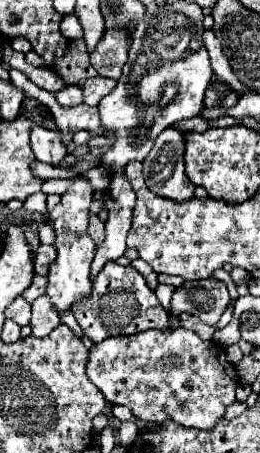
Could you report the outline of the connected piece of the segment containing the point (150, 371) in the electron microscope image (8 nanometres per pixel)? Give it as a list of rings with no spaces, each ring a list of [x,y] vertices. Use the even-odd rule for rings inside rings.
[[[149,329],[135,335],[119,335],[105,339],[99,345],[93,345],[89,351],[86,373],[91,383],[105,395],[111,405],[125,405],[133,411],[137,419],[143,421],[175,421],[183,427],[193,429],[211,429],[219,419],[223,419],[229,405],[235,403],[237,389],[237,373],[231,365],[231,375],[227,367],[221,363],[223,353],[211,341],[199,339],[193,331],[187,329]]]

